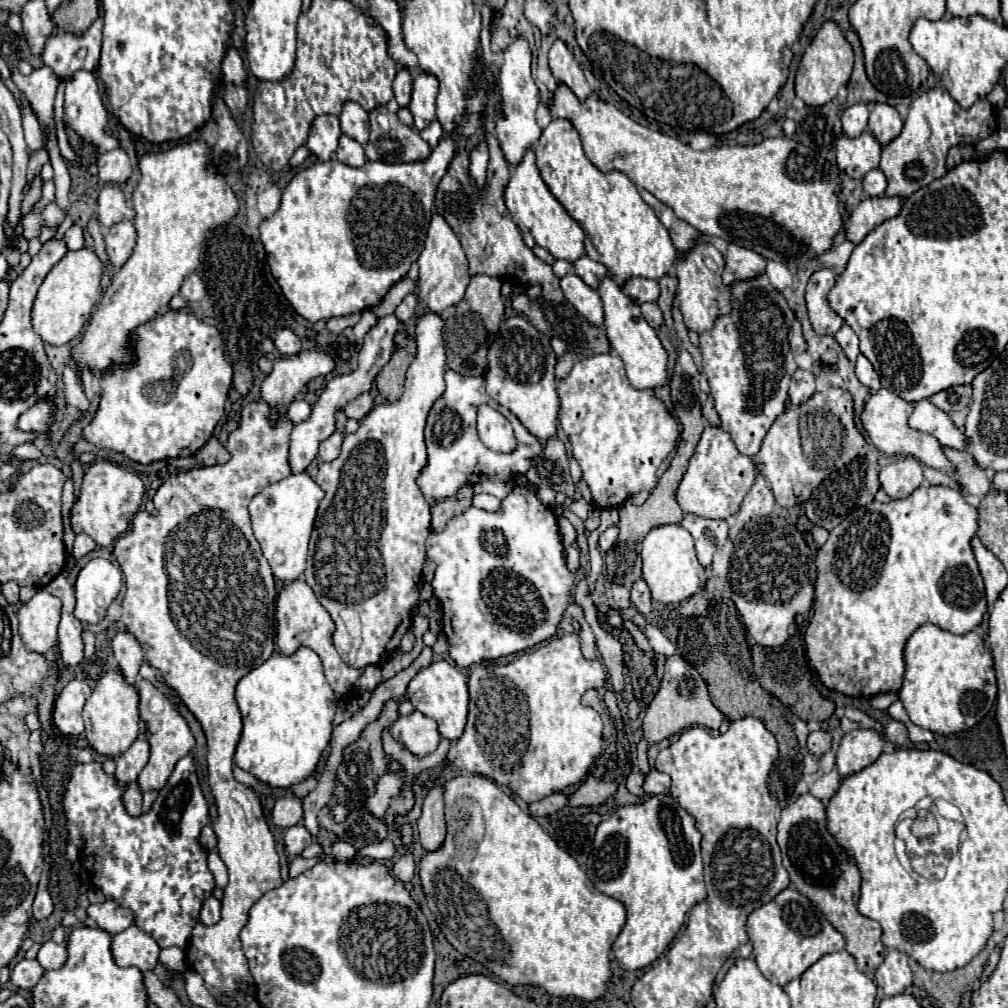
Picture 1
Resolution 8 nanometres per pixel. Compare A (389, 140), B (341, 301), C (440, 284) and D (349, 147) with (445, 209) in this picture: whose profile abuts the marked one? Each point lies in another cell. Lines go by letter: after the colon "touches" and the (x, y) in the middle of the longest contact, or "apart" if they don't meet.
A: apart
B: touches (439, 182)
C: touches (457, 238)
D: apart

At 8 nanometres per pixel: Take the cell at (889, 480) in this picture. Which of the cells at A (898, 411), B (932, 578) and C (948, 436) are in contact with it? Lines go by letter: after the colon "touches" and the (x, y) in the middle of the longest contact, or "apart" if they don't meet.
A: touches (911, 456)
B: touches (908, 494)
C: apart

